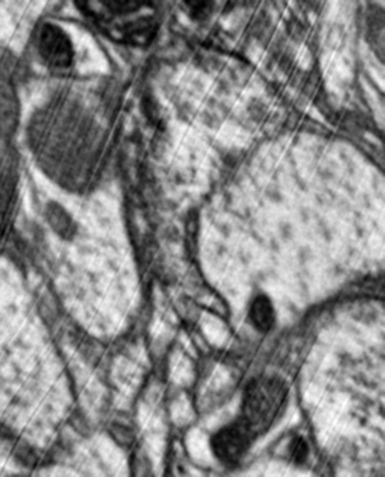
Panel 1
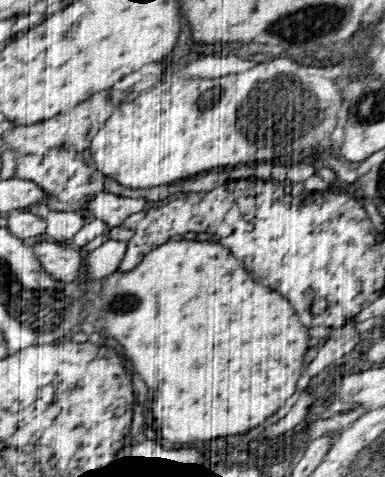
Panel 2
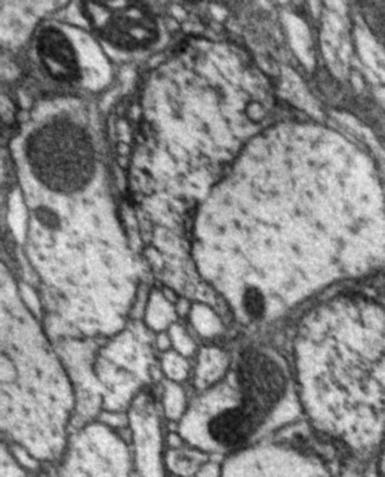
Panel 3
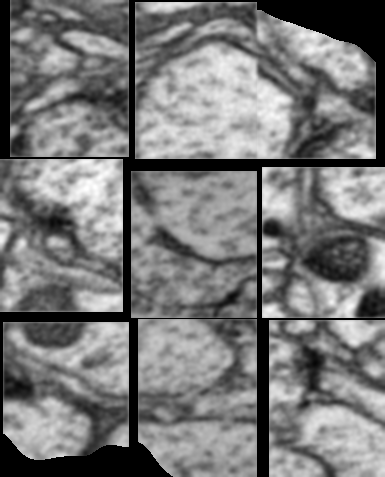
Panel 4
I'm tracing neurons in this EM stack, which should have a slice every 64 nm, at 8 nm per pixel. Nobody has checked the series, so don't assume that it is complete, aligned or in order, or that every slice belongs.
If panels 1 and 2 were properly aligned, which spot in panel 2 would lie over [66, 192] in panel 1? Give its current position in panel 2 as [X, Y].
[233, 110]

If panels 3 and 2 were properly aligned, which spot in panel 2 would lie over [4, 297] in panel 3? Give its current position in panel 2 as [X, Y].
[134, 50]

